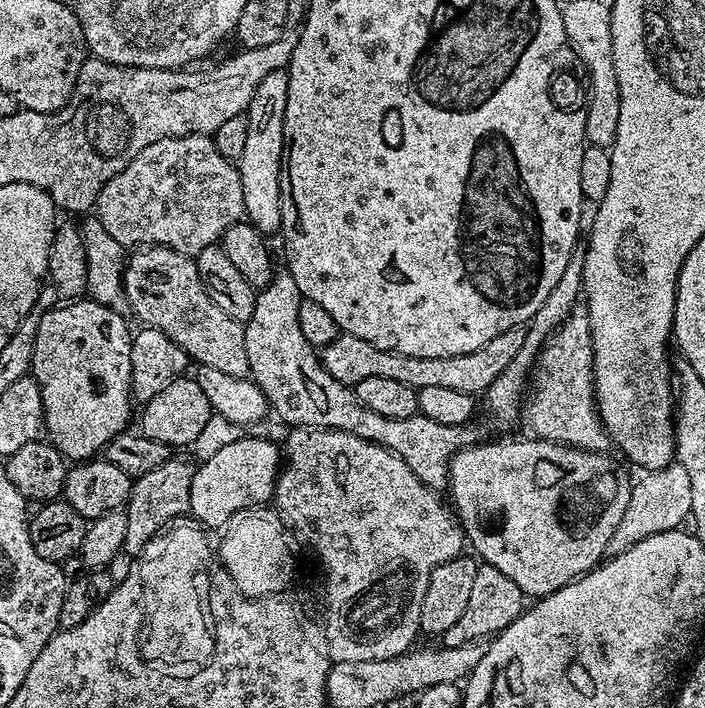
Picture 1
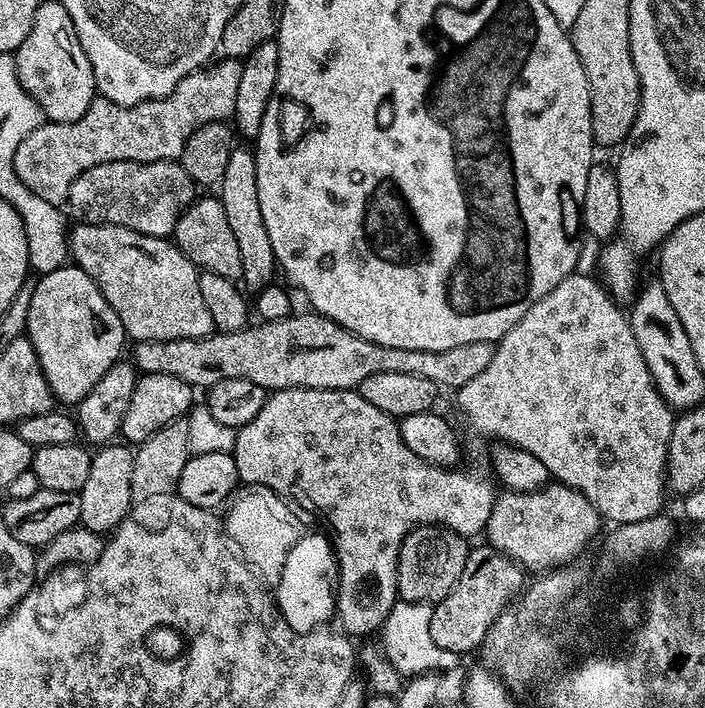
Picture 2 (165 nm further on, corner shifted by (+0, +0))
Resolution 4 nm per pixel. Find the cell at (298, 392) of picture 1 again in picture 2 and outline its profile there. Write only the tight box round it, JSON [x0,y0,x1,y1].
[218,147,277,290]

